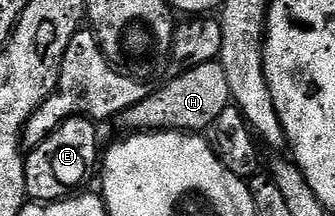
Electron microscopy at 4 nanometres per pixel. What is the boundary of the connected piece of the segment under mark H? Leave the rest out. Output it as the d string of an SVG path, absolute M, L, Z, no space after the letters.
M219 62L197 65L188 71L179 71L176 79L168 81L164 87L152 90L145 101L137 101L133 109L125 109L117 116L117 123L131 133L149 131L181 131L184 133L203 133L213 120L219 116L221 109L232 106L229 93L229 77Z

